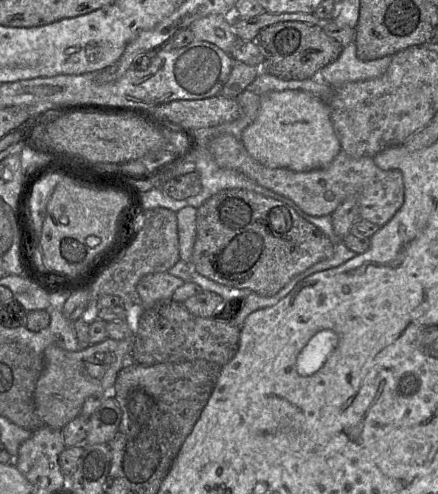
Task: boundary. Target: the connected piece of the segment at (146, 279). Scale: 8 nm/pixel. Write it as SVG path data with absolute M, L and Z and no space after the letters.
M168 272L153 273L144 276L136 290L143 309L150 309L159 301L172 299L175 290L185 282Z

